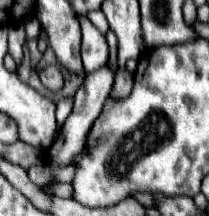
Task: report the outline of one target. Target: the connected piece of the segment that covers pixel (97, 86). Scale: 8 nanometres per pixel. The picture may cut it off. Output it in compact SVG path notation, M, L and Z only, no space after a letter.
M106 64L102 66L100 70L94 70L90 74L86 74L82 86L78 88L76 92L76 102L74 102L74 110L72 114L68 116L66 124L62 126L62 134L58 138L58 142L48 150L48 160L50 160L50 166L56 166L56 168L62 168L62 166L68 166L72 162L72 158L76 154L80 154L80 150L84 148L84 142L86 142L86 136L94 124L94 120L98 118L98 114L102 112L102 106L104 102L108 100L110 96L110 90L112 90L112 84L114 84L114 70Z

